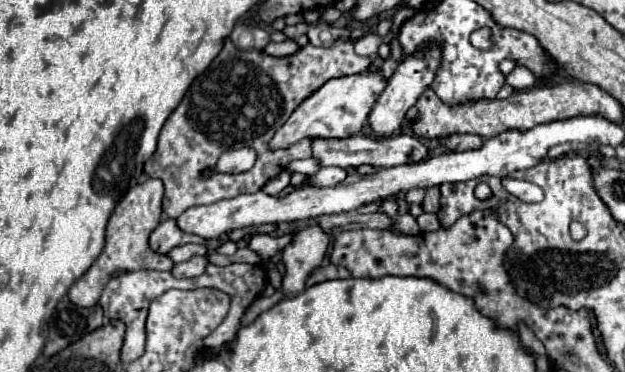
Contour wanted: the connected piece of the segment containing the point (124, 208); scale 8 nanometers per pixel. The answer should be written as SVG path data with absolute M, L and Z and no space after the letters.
M147 179L145 183L129 189L129 193L117 203L109 219L105 247L101 255L91 265L91 269L71 285L69 289L71 303L79 307L93 307L99 301L103 287L115 273L139 271L141 267L169 271L173 267L173 261L157 261L157 253L149 247L149 233L159 225L161 219L161 199L163 199L163 183L159 179Z

